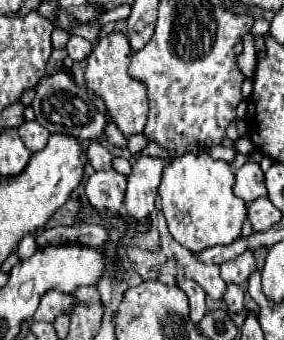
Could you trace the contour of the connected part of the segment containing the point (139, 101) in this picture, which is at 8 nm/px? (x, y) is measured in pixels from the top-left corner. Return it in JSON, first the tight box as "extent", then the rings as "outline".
{"extent":[85,31,149,137],"outline":[[[113,31],[109,35],[103,35],[97,39],[93,45],[91,55],[87,57],[87,67],[85,67],[85,81],[87,87],[93,89],[99,97],[103,97],[107,105],[107,113],[113,119],[113,123],[121,129],[125,137],[133,133],[141,133],[145,123],[147,123],[147,111],[149,111],[149,101],[147,101],[147,89],[141,81],[135,81],[129,75],[129,61],[131,61],[131,45],[127,35]]]}

